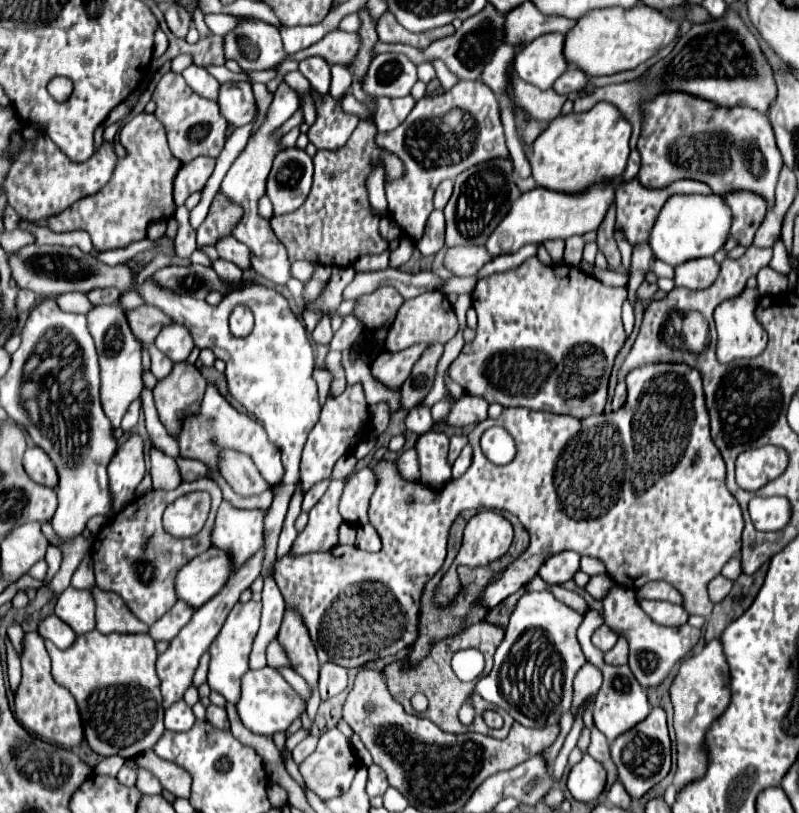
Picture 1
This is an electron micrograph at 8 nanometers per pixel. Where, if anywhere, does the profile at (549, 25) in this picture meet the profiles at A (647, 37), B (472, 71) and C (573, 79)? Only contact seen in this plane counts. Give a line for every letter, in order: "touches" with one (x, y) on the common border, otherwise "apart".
A: touches (572, 27)
B: touches (505, 28)
C: apart

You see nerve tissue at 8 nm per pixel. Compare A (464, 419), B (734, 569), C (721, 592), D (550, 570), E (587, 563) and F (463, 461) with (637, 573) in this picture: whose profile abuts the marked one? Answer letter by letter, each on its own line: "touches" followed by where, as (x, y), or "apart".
A: touches (479, 422)
B: touches (726, 561)
C: touches (707, 589)
D: touches (558, 553)
E: touches (599, 559)
F: touches (470, 463)

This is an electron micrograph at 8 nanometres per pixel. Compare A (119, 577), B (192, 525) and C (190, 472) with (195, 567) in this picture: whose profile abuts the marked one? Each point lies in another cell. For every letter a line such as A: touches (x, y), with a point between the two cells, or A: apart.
A: touches (183, 566)
B: apart
C: apart

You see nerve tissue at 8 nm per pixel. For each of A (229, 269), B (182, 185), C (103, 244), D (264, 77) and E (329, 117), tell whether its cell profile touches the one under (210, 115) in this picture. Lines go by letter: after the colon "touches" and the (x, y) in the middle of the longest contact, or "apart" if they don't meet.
A: apart
B: touches (199, 156)
C: touches (167, 139)
D: apart
E: apart

